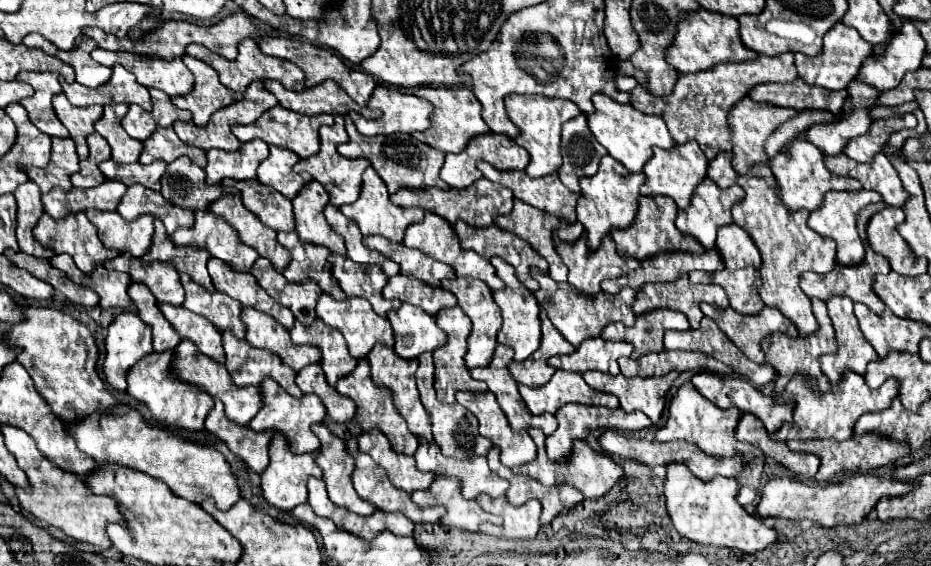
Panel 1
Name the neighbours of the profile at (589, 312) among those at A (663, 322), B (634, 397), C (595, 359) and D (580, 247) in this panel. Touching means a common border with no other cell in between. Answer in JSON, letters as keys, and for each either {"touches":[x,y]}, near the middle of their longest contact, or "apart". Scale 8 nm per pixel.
{"A":{"touches":[615,322]},"B":"apart","C":{"touches":[586,339]},"D":{"touches":[580,291]}}

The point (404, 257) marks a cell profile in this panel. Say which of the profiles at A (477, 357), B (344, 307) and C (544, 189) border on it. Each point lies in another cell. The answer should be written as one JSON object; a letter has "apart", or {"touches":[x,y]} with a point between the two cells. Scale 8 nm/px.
{"A":{"touches":[447,278]},"B":"apart","C":"apart"}

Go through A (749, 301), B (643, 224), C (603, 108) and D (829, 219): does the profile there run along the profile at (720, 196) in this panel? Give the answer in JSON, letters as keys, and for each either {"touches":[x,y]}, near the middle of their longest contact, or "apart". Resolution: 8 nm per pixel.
{"A":{"touches":[718,229]},"B":{"touches":[685,232]},"C":"apart","D":"apart"}

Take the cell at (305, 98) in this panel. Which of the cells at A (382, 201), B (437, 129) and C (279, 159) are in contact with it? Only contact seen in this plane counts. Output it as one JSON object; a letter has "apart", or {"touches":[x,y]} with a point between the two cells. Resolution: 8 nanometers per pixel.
{"A":"apart","B":"apart","C":"apart"}

